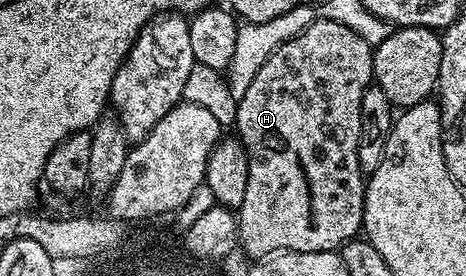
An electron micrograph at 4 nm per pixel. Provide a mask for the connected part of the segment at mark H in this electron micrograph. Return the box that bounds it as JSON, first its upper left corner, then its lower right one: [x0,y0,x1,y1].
[235,19,373,259]

